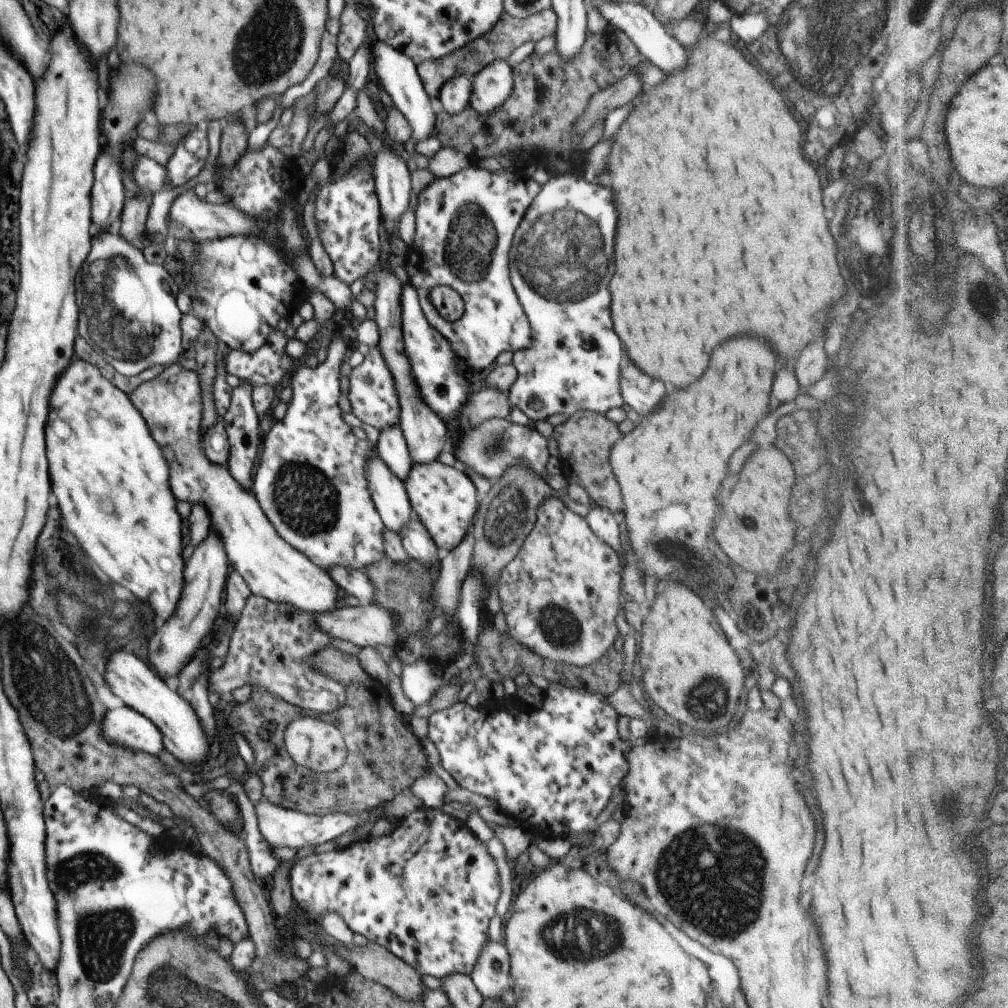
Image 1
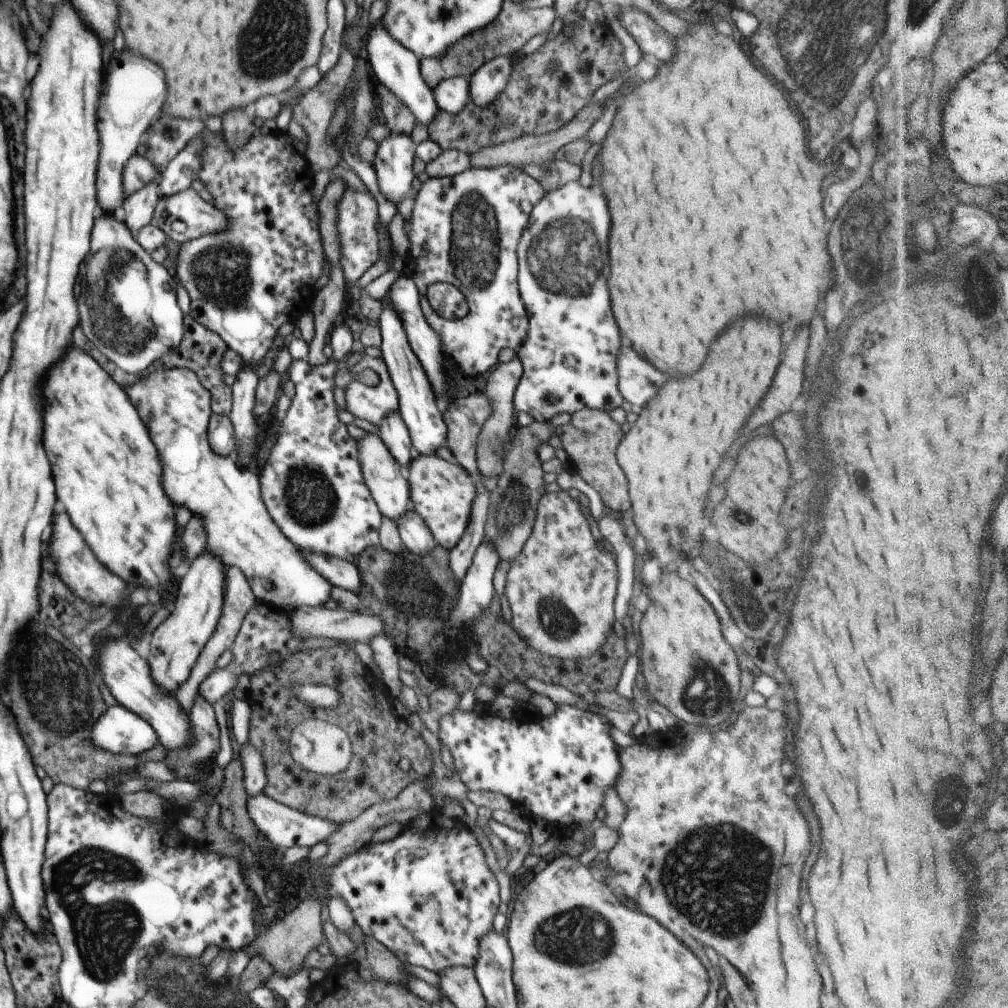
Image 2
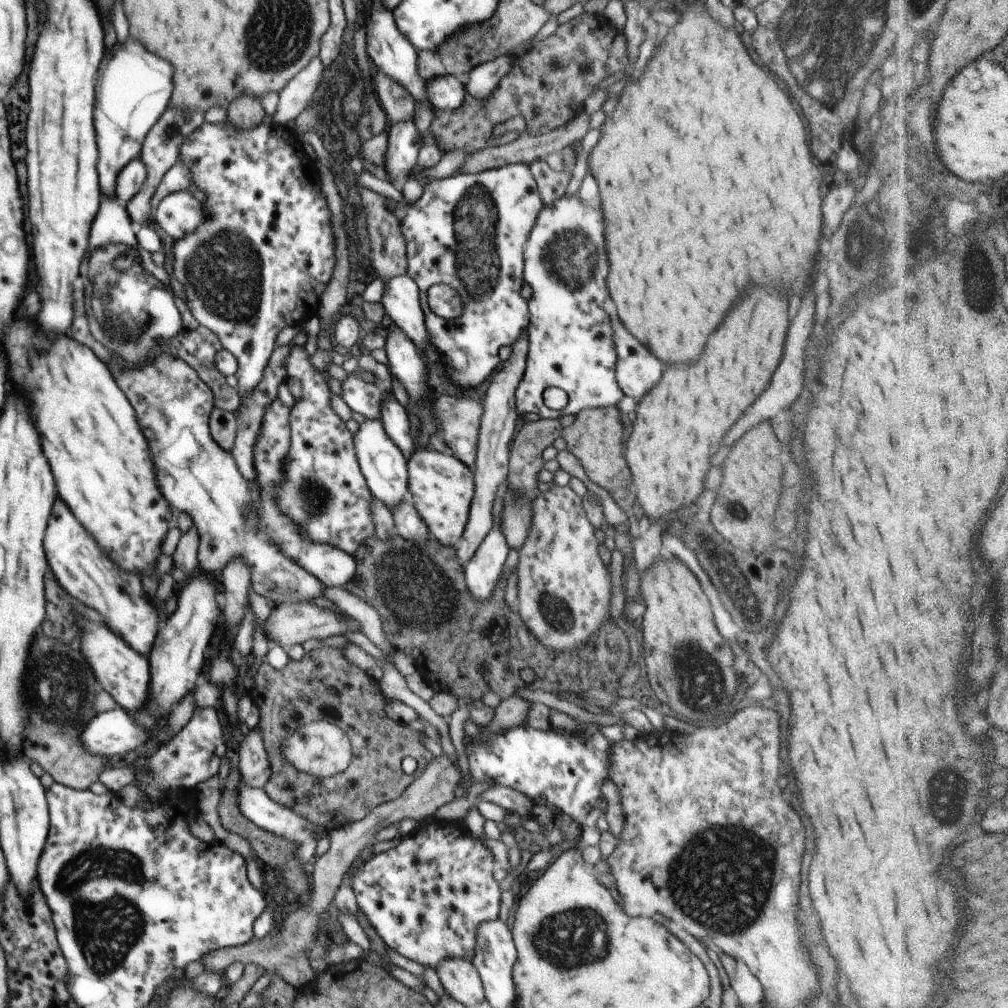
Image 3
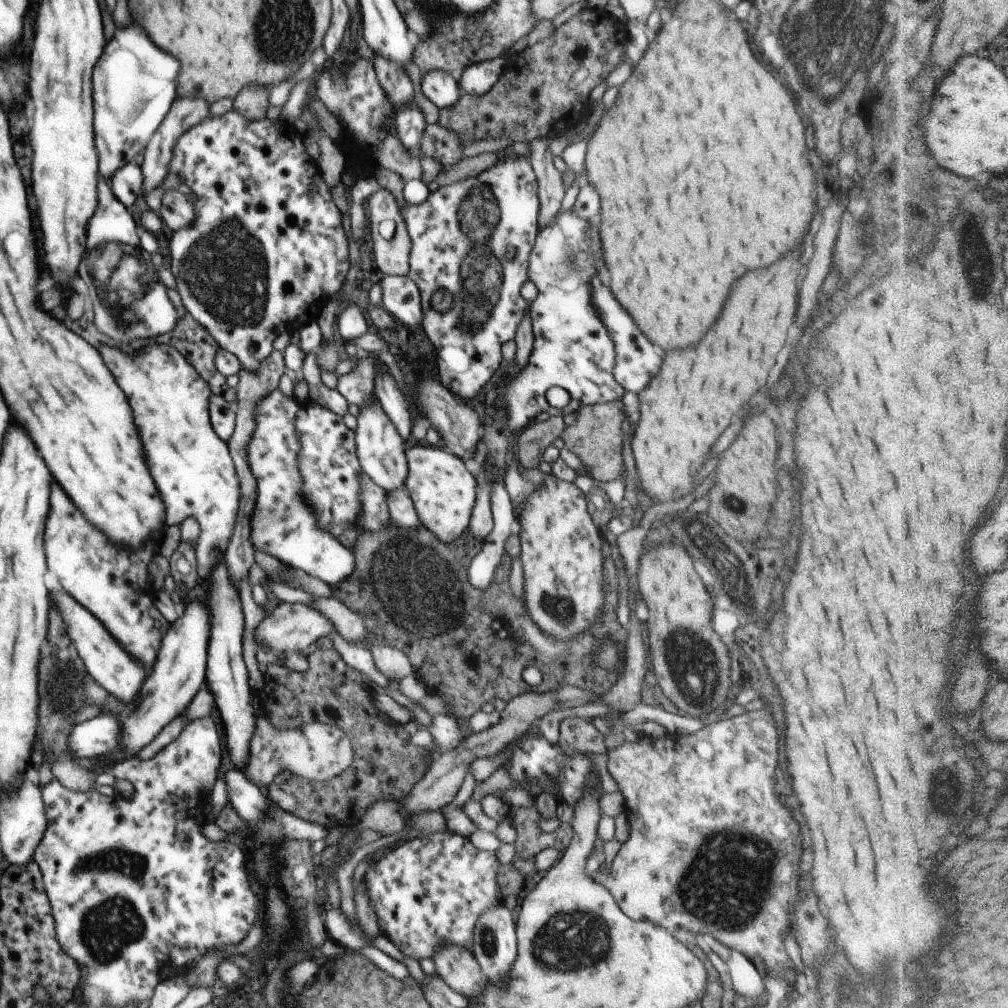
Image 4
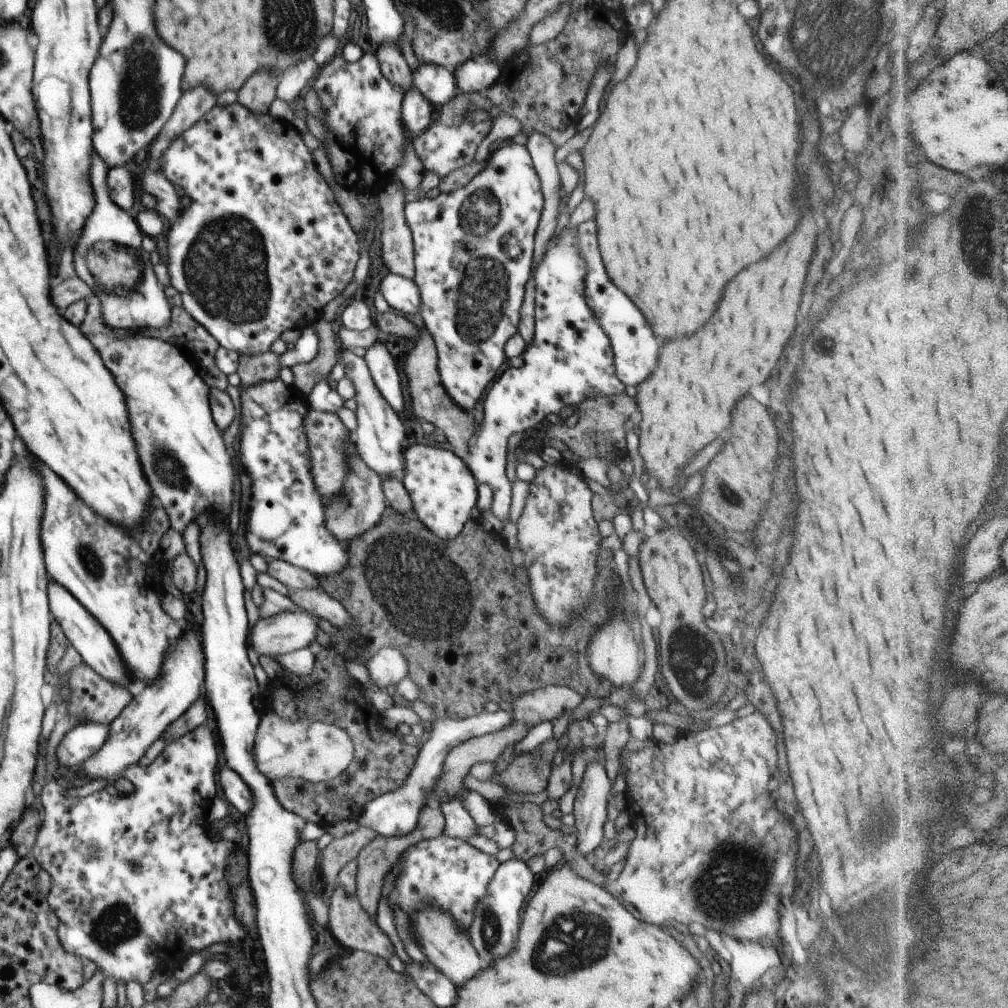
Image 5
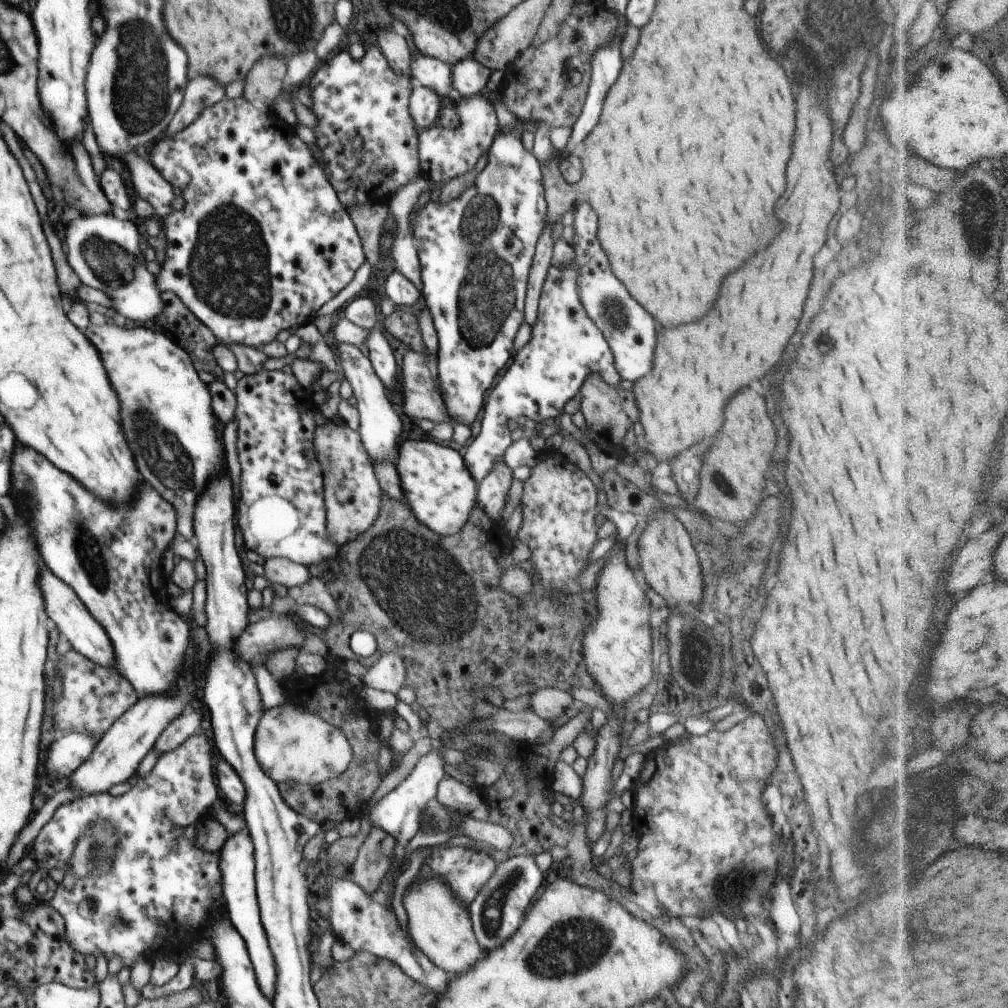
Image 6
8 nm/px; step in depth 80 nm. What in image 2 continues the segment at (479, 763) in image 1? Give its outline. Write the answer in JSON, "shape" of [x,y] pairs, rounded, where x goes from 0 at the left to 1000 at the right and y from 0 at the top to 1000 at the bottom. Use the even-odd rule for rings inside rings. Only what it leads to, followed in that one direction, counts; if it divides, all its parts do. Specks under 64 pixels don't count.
{"shape":[[[552,699],[552,708],[548,711],[528,710],[516,702],[507,713],[492,711],[487,705],[473,709],[470,704],[458,706],[452,702],[436,712],[435,731],[447,746],[443,759],[449,766],[454,763],[464,785],[497,786],[514,798],[517,810],[539,812],[548,820],[571,822],[591,812],[599,785],[603,780],[610,780],[616,768],[614,741],[605,731],[605,720],[602,712],[566,699]]]}

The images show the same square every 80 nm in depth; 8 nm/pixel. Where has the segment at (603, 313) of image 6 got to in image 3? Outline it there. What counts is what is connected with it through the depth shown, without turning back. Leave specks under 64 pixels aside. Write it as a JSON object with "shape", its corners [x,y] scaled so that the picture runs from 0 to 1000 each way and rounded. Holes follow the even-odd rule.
{"shape":[[[617,319],[608,325],[610,330],[610,348],[613,357],[610,363],[610,374],[617,389],[631,397],[641,387],[645,387],[657,373],[657,359],[647,353],[647,349],[637,343]]]}

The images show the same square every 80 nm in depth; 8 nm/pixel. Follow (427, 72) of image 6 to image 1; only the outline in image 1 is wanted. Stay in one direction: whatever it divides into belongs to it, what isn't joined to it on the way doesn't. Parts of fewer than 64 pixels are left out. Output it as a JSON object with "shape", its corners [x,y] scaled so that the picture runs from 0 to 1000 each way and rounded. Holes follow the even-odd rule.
{"shape":[[[453,73],[438,85],[434,98],[444,113],[458,111],[465,105],[468,95],[467,78],[468,76],[462,73]]]}

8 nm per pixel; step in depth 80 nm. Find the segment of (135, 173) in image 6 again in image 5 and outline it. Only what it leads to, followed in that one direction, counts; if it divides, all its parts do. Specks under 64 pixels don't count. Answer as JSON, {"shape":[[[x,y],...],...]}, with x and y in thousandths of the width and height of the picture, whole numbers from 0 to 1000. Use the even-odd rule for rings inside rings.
{"shape":[[[142,166],[140,170],[142,188],[153,195],[156,200],[155,209],[169,219],[178,215],[185,203],[179,198],[180,189],[174,186],[161,171],[155,171],[149,166]]]}

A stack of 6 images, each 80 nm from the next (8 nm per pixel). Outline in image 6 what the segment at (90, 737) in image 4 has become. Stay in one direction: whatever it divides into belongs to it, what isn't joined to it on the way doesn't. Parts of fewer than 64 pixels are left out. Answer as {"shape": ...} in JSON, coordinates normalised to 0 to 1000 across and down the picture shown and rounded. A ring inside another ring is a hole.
{"shape":[[[83,727],[57,729],[48,741],[44,756],[50,776],[68,770],[91,748],[97,732]]]}

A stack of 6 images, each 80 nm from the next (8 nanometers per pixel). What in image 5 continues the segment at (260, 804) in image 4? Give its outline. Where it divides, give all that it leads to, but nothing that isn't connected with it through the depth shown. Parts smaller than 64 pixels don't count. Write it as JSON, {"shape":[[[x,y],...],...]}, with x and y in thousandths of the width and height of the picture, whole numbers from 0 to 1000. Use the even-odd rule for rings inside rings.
{"shape":[[[220,761],[217,763],[217,778],[224,794],[244,810],[249,805],[251,790],[249,782],[240,771],[228,761]]]}

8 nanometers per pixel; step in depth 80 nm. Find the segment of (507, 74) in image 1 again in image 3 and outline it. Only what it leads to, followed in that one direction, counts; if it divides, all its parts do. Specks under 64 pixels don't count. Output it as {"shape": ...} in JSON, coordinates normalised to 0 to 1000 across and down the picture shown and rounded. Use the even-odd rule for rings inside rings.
{"shape":[[[506,54],[496,56],[491,60],[470,66],[465,72],[466,79],[462,85],[463,94],[474,99],[482,99],[492,89],[496,79],[506,71],[508,57]]]}

